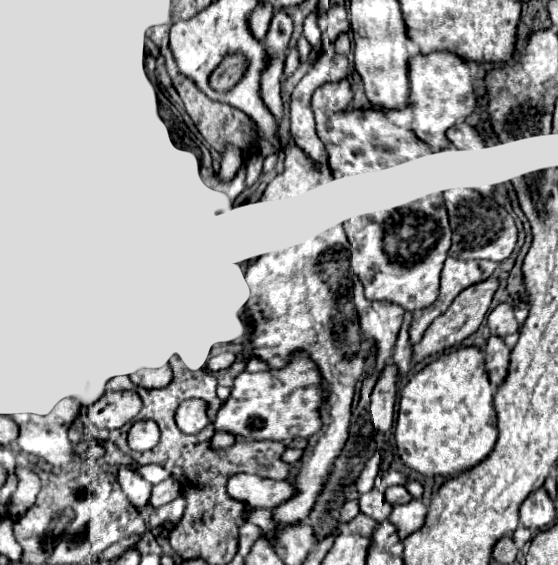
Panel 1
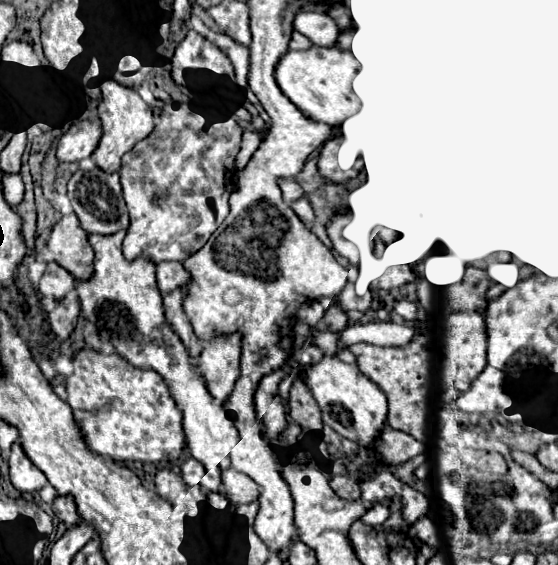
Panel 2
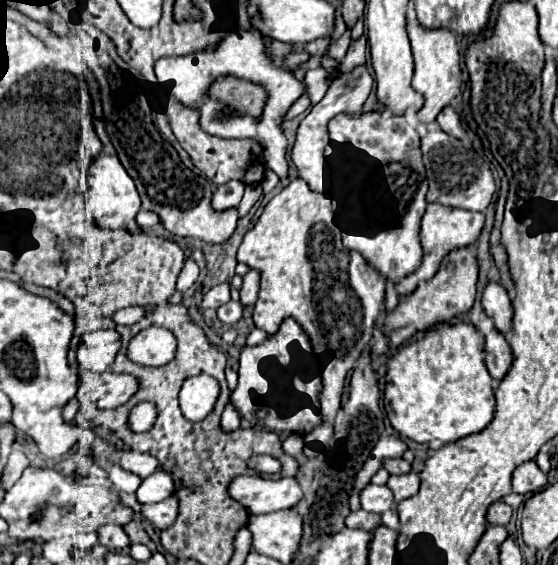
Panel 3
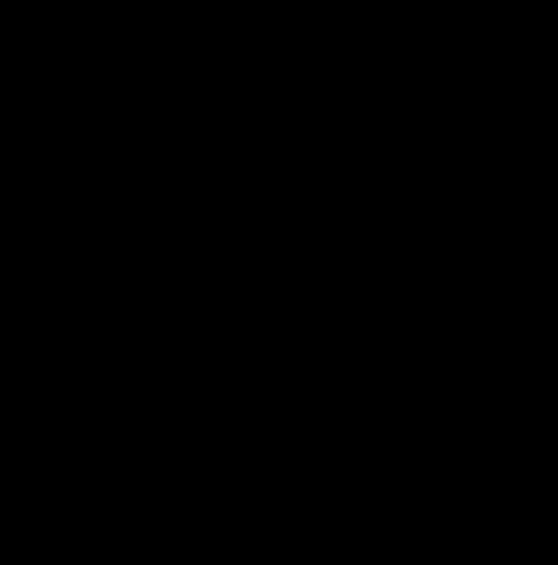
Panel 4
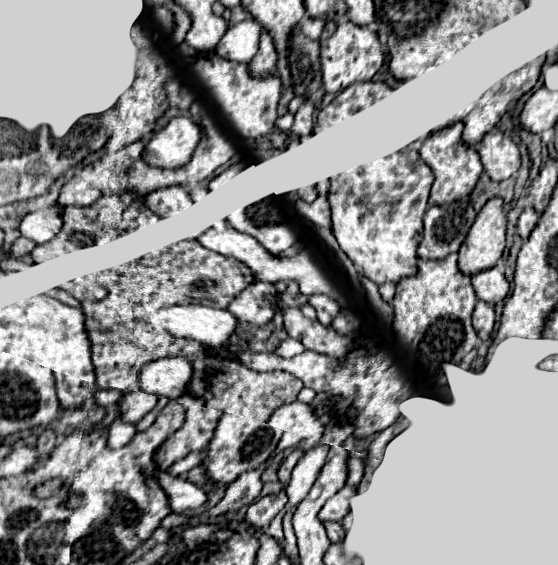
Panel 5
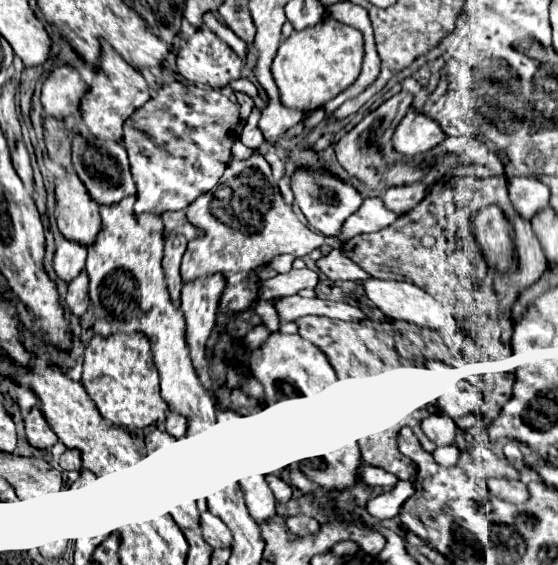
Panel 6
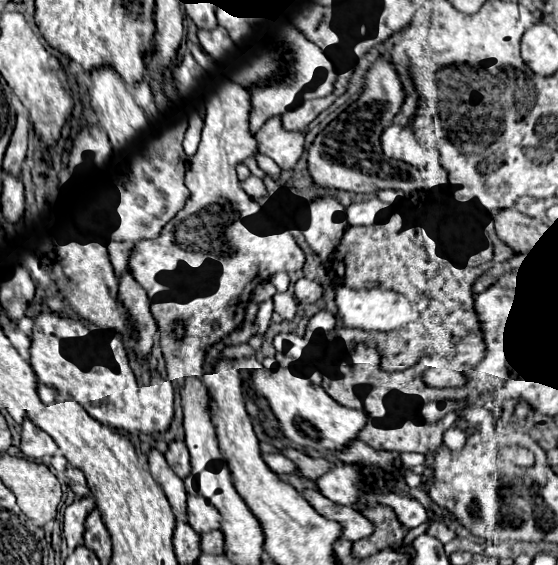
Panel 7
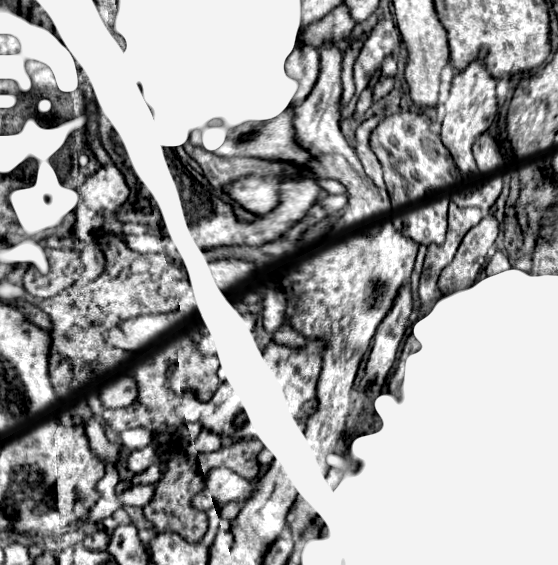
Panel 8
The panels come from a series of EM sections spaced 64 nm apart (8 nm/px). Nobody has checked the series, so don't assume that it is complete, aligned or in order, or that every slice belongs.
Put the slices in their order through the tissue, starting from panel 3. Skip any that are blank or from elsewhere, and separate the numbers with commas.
3, 1, 8, 7, 2, 6, 5

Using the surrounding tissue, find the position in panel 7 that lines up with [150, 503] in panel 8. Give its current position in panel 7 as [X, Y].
[406, 522]

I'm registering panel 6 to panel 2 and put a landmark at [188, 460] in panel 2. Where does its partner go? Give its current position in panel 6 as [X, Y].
[167, 420]

